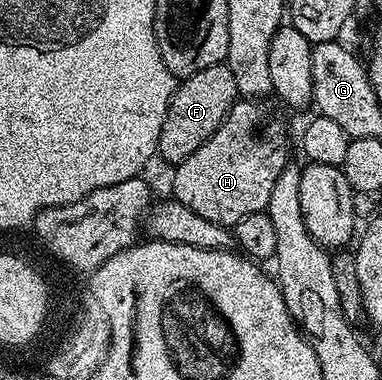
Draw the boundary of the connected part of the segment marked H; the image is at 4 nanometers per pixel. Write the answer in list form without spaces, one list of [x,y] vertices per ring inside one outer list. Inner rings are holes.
[[[241,98],[233,105],[227,114],[225,121],[191,154],[184,162],[176,165],[173,172],[173,192],[172,195],[183,206],[195,210],[195,214],[200,214],[211,222],[219,222],[226,226],[239,223],[247,214],[264,212],[271,202],[271,190],[275,187],[275,182],[279,179],[279,174],[291,163],[289,156],[289,140],[285,137],[285,124],[281,121],[281,116],[272,108],[257,98]]]

